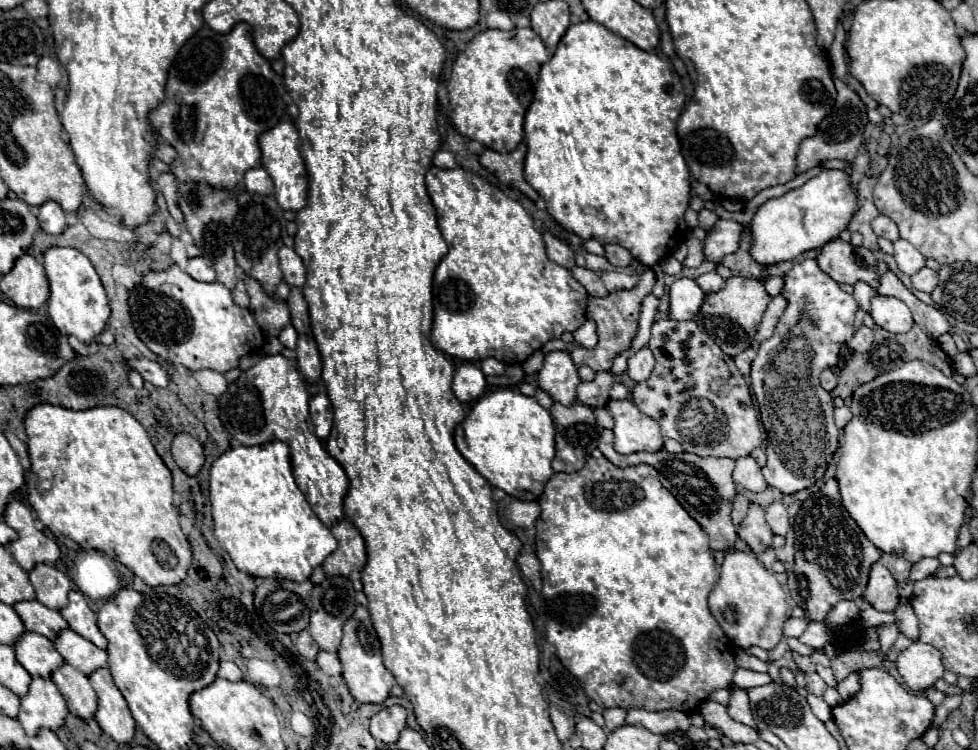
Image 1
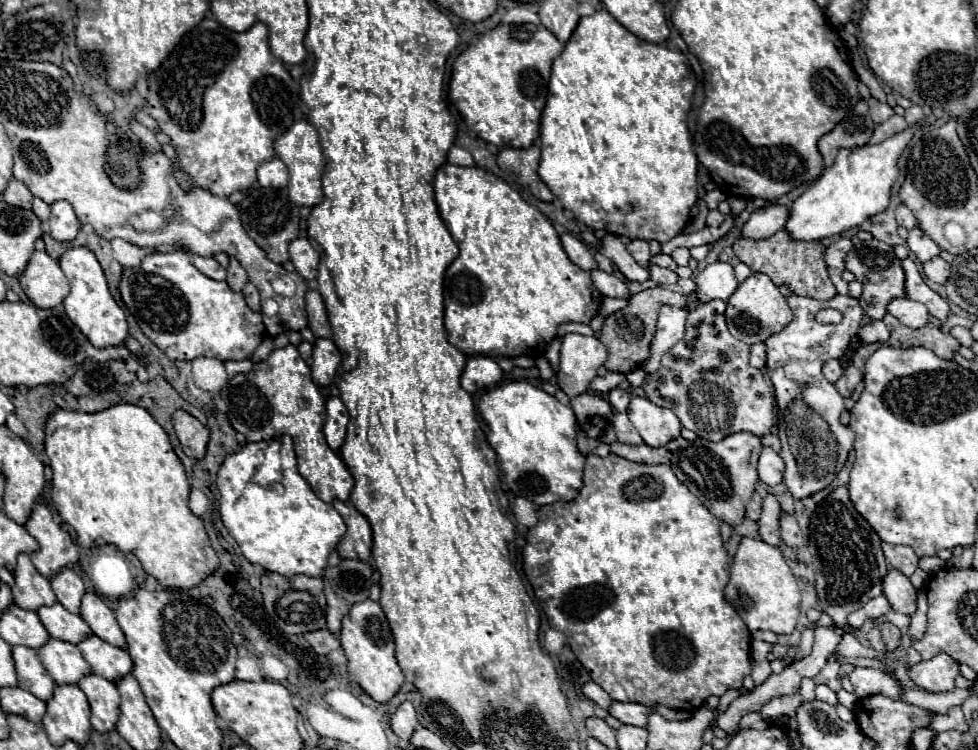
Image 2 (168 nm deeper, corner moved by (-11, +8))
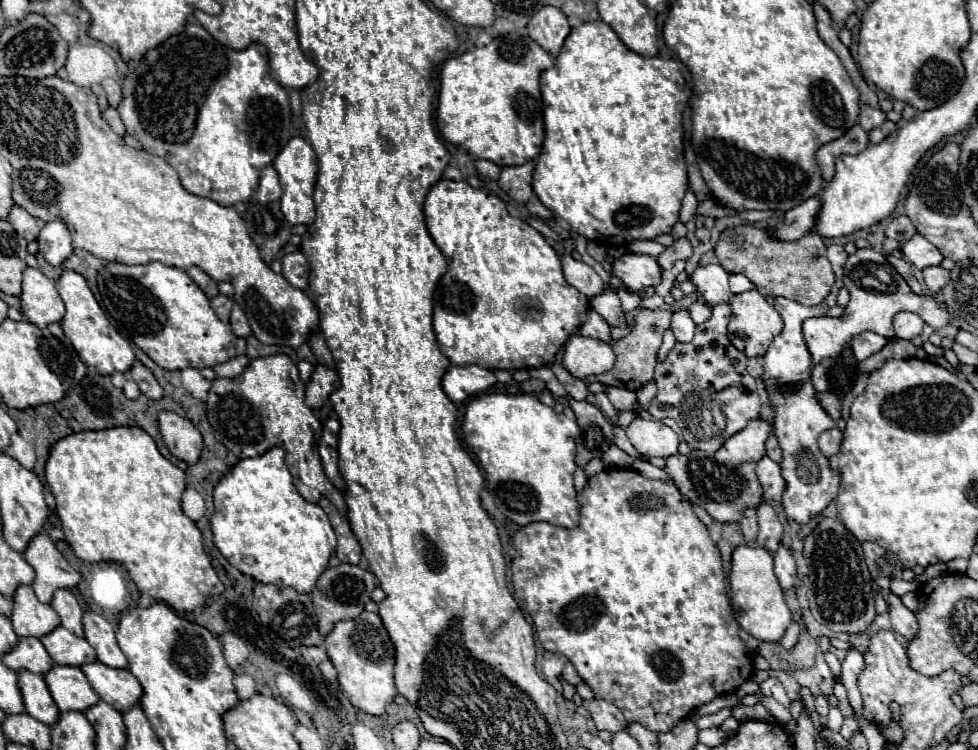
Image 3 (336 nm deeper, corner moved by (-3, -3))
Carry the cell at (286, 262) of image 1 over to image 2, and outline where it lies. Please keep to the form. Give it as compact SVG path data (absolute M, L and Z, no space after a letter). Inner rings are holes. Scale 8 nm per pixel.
M297 238L289 246L289 256L295 266L295 270L305 278L313 280L317 276L317 264L319 264L319 254L315 248L309 244L307 238Z

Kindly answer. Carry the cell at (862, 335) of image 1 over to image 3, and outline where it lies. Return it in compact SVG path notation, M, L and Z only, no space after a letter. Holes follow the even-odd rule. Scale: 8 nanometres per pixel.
M861 333L851 339L851 349L853 349L857 361L863 361L869 355L877 353L885 343L887 343L887 339L879 337L877 333Z

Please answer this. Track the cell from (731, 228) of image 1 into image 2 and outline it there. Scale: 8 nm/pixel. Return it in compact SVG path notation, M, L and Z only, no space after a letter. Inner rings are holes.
M767 206L755 210L749 220L743 226L743 236L745 238L769 238L775 232L783 230L789 218L789 208L787 206Z

